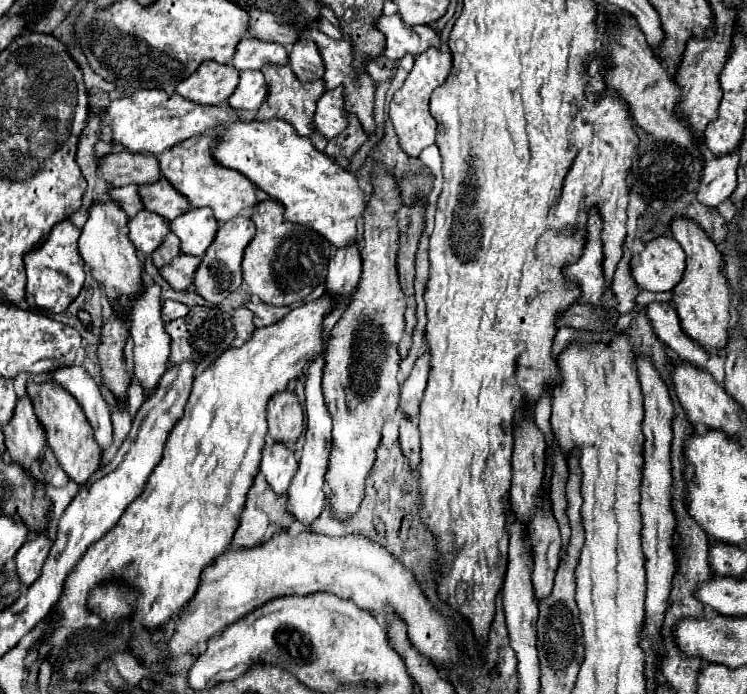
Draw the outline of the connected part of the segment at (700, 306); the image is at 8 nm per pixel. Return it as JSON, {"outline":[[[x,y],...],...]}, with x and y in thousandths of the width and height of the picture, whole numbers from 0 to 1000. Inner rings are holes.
{"outline":[[[905,311],[897,323],[897,331],[918,363],[916,401],[900,415],[900,432],[905,450],[910,455],[916,478],[937,499],[959,510],[964,501],[969,501],[977,476],[977,415],[975,403],[967,398],[964,389],[969,380],[967,363],[961,360],[956,346],[940,331],[940,326],[924,314]]]}

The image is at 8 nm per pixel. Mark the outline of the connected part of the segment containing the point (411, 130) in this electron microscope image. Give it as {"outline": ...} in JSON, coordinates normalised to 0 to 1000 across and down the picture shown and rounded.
{"outline":[[[573,69],[570,75],[565,75],[557,89],[552,104],[546,107],[541,124],[527,133],[527,141],[522,147],[522,170],[525,179],[530,184],[530,193],[535,199],[535,210],[541,213],[544,222],[549,225],[560,225],[570,210],[581,207],[581,196],[584,196],[584,173],[576,164],[573,147],[578,133],[594,121],[594,115],[602,110],[605,104],[605,78],[602,75],[592,75],[589,69]]]}

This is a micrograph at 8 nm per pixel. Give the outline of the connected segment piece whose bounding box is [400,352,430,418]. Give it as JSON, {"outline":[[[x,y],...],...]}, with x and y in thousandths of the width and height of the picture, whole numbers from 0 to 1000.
{"outline":[[[568,507],[549,542],[544,545],[544,550],[538,553],[538,568],[535,568],[535,594],[557,602],[560,599],[560,588],[570,562],[570,550],[573,550],[573,539],[576,539],[576,507]]]}

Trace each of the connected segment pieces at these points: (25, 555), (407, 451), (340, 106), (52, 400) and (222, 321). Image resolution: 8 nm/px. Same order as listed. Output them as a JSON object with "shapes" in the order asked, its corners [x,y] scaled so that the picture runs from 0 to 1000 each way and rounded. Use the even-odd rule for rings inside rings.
{"shapes":[[[[54,767],[51,772],[46,769],[21,798],[21,816],[27,836],[40,844],[51,830],[59,816],[59,807],[70,790],[72,778],[64,772],[64,767]]],[[[538,599],[535,608],[535,643],[549,671],[557,674],[562,669],[562,620],[554,605],[546,605],[546,599]]],[[[452,124],[447,130],[434,133],[434,138],[423,150],[423,164],[420,164],[420,182],[423,187],[444,202],[447,196],[458,193],[466,182],[463,170],[463,150],[461,150],[461,124]]],[[[37,545],[35,553],[37,571],[46,582],[48,599],[56,608],[62,628],[64,628],[64,643],[72,648],[75,660],[80,663],[80,671],[88,677],[88,683],[102,695],[102,697],[115,697],[115,692],[134,674],[137,669],[137,648],[129,640],[123,628],[123,614],[118,611],[112,594],[107,594],[107,582],[102,582],[102,573],[94,565],[86,565],[80,553],[64,548],[64,550],[46,550]]],[[[222,432],[217,438],[217,461],[225,464],[222,478],[230,487],[228,524],[260,522],[260,524],[281,527],[281,524],[286,524],[289,513],[295,513],[295,507],[303,507],[305,501],[311,501],[313,490],[316,490],[316,476],[311,473],[311,455],[289,441],[260,441],[252,450],[252,441],[233,435],[233,432]],[[233,458],[238,458],[238,461],[233,461]]]]}

